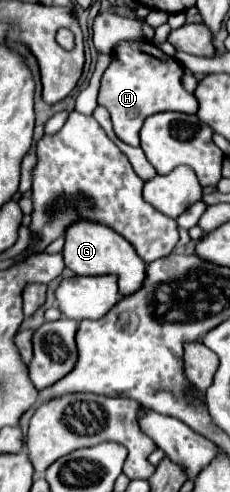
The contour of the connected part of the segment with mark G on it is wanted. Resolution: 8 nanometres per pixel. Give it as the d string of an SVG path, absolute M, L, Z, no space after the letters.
M76 220L70 224L64 232L64 248L62 248L64 264L70 268L74 274L82 276L98 276L98 274L118 274L118 286L120 294L134 294L144 278L146 278L146 264L144 260L136 254L132 244L122 238L116 230L100 222L90 222L90 220Z

